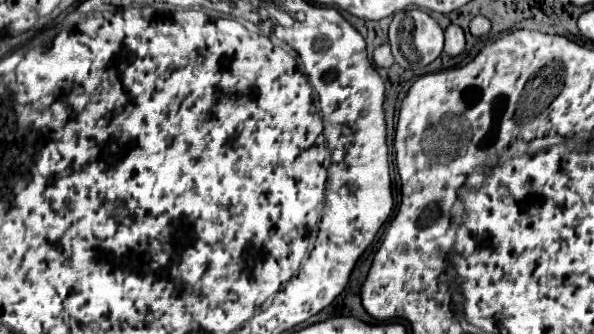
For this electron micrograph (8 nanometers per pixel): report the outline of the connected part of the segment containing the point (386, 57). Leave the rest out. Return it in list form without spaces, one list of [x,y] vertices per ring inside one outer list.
[[[388,45],[376,47],[376,51],[374,51],[374,63],[376,63],[376,67],[382,67],[382,69],[388,69],[388,67],[394,65],[394,59],[392,59],[392,53],[390,53]]]

